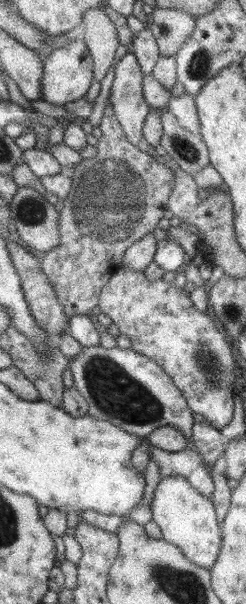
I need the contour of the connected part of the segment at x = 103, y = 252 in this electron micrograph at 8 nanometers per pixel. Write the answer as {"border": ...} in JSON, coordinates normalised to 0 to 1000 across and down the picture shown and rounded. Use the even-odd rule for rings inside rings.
{"border":[[[443,156],[411,195],[415,225],[398,230],[394,255],[374,262],[333,263],[321,272],[276,283],[293,295],[293,308],[289,318],[260,331],[256,346],[244,349],[240,407],[191,417],[163,435],[171,449],[215,472],[215,480],[240,500],[260,507],[276,525],[301,520],[390,517],[411,478],[480,442],[496,440],[508,416],[553,397],[638,377],[638,369],[683,346],[683,328],[711,311],[711,283],[675,272],[638,268],[610,255],[565,248],[516,232],[459,184],[447,159],[451,156]]]}

